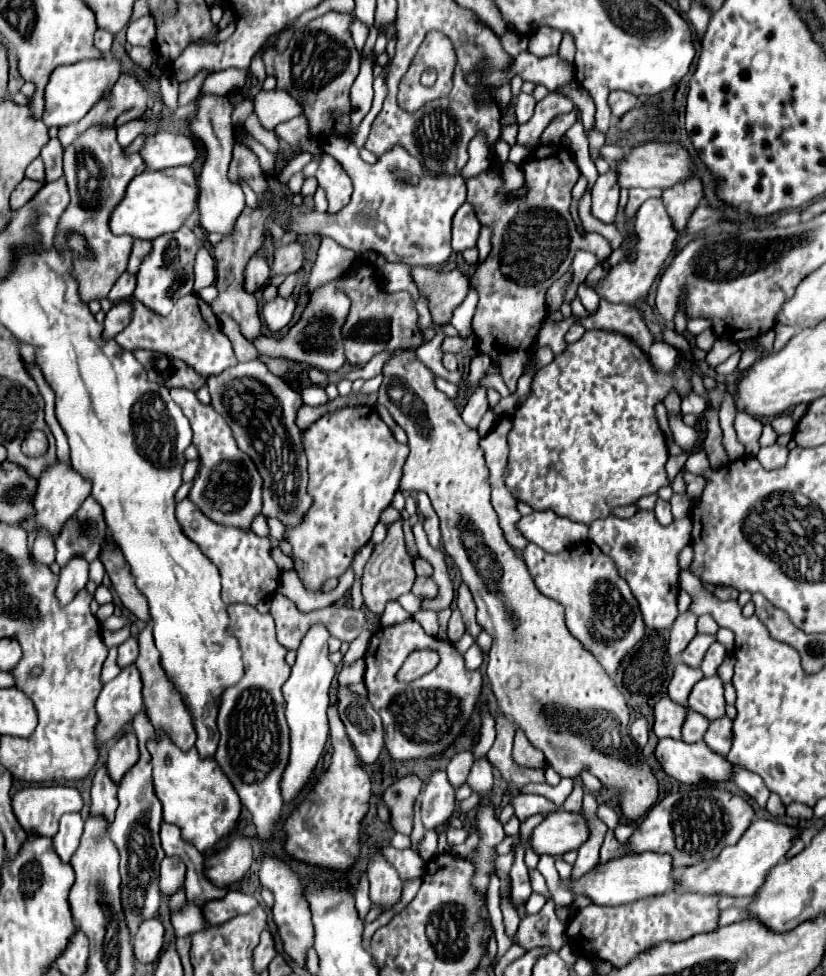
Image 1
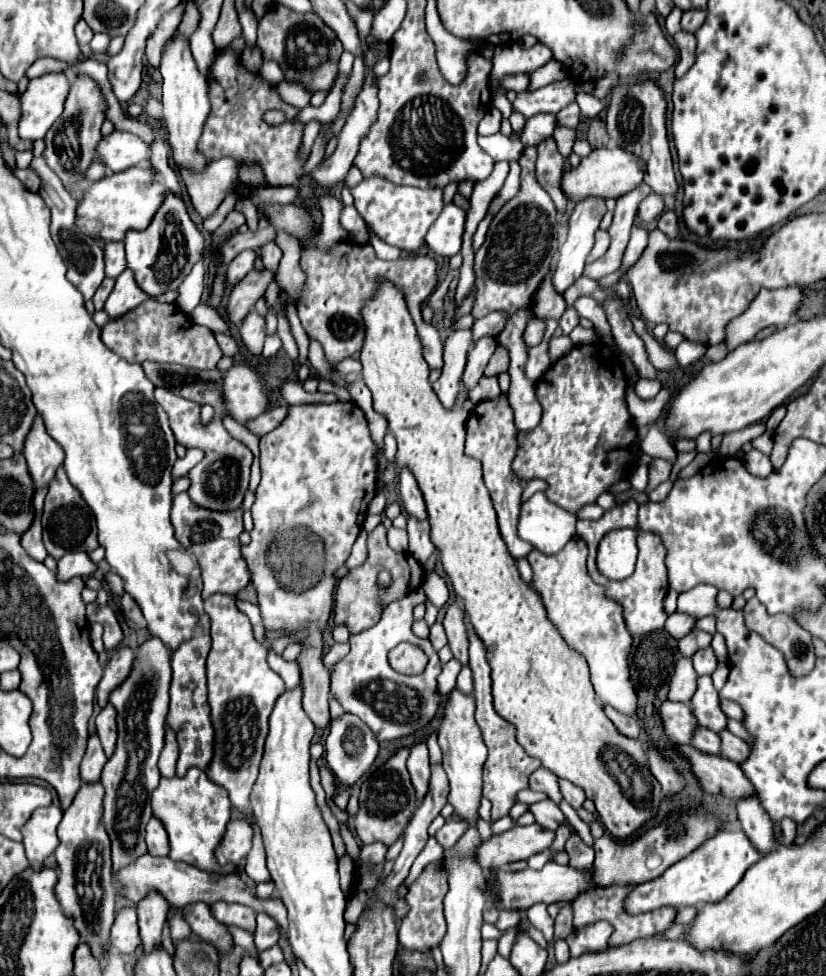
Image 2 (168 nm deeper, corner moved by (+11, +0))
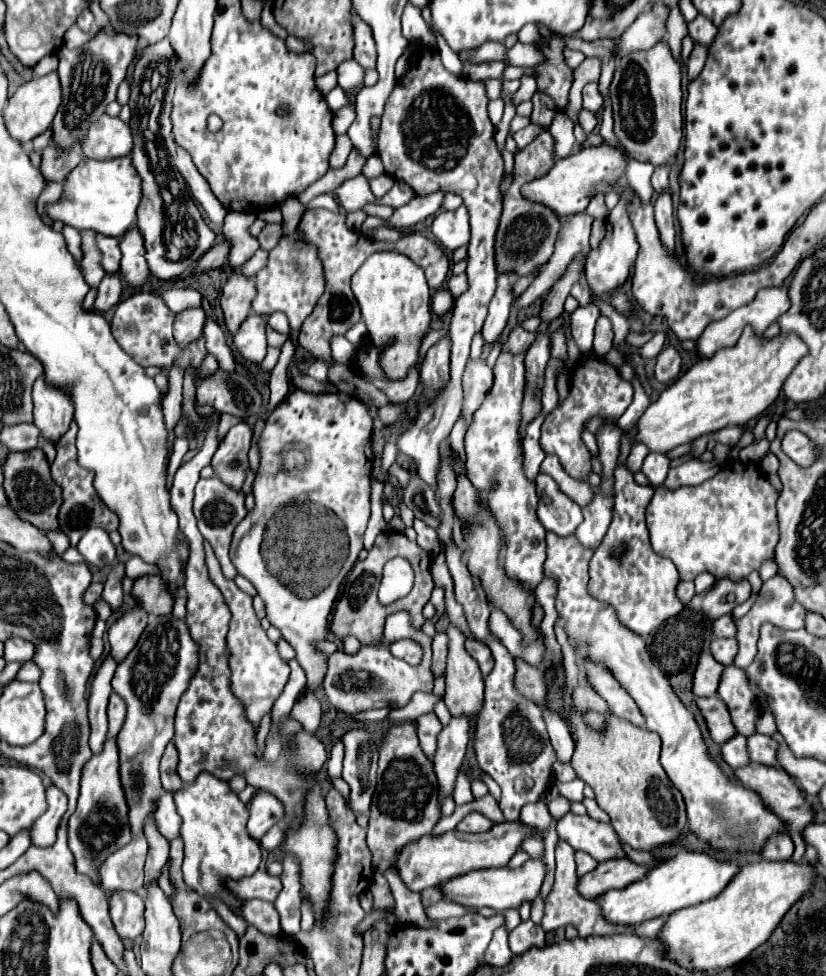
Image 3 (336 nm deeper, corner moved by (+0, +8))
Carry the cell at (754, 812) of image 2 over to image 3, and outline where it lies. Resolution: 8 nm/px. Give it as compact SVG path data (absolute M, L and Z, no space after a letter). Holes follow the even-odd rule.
M778 833L778 835L772 835L764 845L762 857L766 861L788 861L792 857L792 851L794 851L792 839L784 833Z

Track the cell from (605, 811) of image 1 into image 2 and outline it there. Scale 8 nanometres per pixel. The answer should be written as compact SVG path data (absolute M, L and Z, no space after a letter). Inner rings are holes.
M559 779L559 783L561 783L561 793L563 793L565 801L567 801L573 809L581 809L583 803L585 803L585 793L583 793L577 785L573 785L573 783L565 781L565 779Z

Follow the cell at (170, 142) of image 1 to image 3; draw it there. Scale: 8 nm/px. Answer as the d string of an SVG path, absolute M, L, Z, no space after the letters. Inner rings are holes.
M102 115L96 123L92 123L92 127L88 127L88 135L84 135L84 143L80 143L80 149L88 159L114 159L130 155L130 127L118 117Z

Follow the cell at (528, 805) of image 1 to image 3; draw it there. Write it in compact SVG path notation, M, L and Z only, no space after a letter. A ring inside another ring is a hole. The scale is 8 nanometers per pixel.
M566 813L558 819L558 835L576 851L586 851L598 861L626 857L626 851L622 849L610 823L596 821L588 815L578 817L574 813Z

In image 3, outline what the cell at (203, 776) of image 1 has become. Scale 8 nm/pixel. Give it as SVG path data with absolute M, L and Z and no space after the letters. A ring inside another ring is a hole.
M210 773L198 775L192 785L184 785L174 793L178 815L182 817L180 835L184 839L184 883L202 897L216 897L230 909L238 911L242 899L226 889L226 879L240 881L258 871L262 863L262 847L248 835L248 809L226 781L216 779Z

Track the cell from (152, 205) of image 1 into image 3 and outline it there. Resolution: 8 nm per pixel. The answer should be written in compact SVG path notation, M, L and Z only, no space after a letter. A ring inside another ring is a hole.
M116 157L106 161L84 159L64 179L62 197L56 203L46 205L46 215L52 221L62 221L74 229L90 229L108 237L122 237L136 221L136 209L140 203L140 175L132 167L130 157Z

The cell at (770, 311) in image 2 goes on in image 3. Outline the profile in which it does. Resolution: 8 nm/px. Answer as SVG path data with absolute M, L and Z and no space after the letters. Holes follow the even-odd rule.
M786 287L760 289L752 303L742 305L736 311L732 311L728 317L720 319L720 321L714 321L712 325L708 325L704 329L704 335L700 335L700 339L696 339L696 351L698 351L698 355L702 359L706 359L706 357L712 357L722 347L734 347L746 327L752 327L754 335L762 335L768 329L768 325L774 323L784 311L788 311L788 291L786 291Z

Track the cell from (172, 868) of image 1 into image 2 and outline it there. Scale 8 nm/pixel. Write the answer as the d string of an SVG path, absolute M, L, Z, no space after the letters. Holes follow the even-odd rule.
M147 853L141 859L137 859L135 865L129 865L129 867L125 867L125 869L121 869L117 873L117 879L113 879L113 885L119 891L117 881L121 881L125 885L125 897L131 899L133 903L139 903L145 893L149 895L149 891L157 891L157 893L165 895L169 905L177 907L177 909L181 909L181 907L185 907L189 903L195 903L195 901L203 901L207 905L211 905L215 901L241 903L241 905L253 907L255 911L265 911L267 915L271 915L279 923L283 933L287 933L287 929L289 929L285 905L279 899L257 899L247 889L247 885L239 879L239 875L233 875L233 873L223 875L223 873L201 871L197 867L189 867L187 863L173 863L173 859L169 859L169 857L153 857L153 855Z

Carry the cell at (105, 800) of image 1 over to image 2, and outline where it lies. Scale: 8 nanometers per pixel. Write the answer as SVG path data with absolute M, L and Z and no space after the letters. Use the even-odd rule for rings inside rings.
M97 735L89 737L87 753L81 763L81 781L83 783L99 783L99 777L101 777L105 763L107 763L107 757L103 753L103 747L101 747Z

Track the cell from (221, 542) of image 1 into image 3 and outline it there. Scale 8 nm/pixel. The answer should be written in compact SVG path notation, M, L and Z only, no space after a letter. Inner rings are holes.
M210 477L210 479L200 479L196 485L196 497L194 497L194 515L198 519L198 529L202 533L204 539L210 541L216 559L220 561L222 573L228 579L234 579L236 567L232 565L230 557L228 557L228 549L230 549L230 541L232 541L232 533L234 527L246 517L246 507L244 507L244 493L236 491L232 487L228 487L226 483L222 483L218 477Z

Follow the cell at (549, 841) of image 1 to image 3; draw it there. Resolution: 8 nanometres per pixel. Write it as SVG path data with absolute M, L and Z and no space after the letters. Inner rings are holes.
M514 821L514 823L494 825L492 831L486 831L486 833L448 831L444 835L424 835L416 843L402 847L392 867L400 873L400 879L410 891L424 891L428 887L436 887L444 883L444 879L452 879L468 871L488 869L488 867L506 867L506 863L520 849L520 843L530 835L530 831L532 827Z

